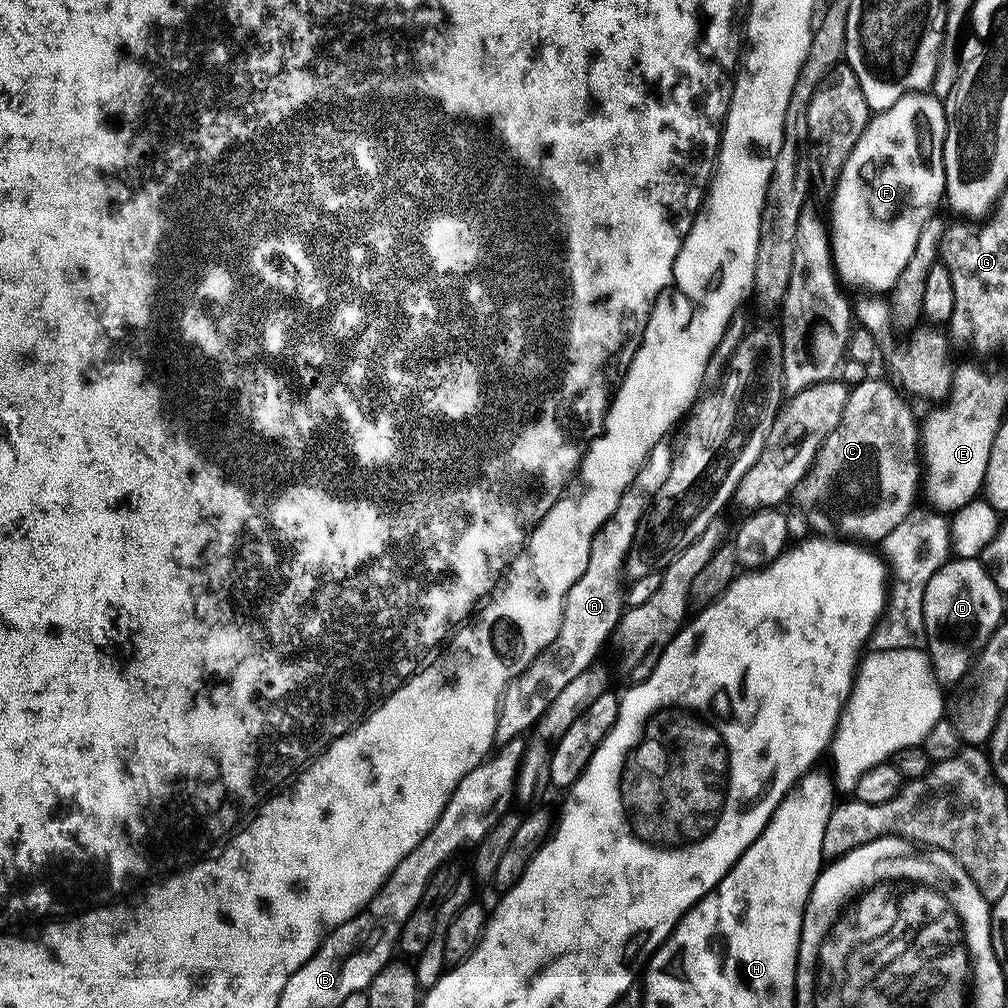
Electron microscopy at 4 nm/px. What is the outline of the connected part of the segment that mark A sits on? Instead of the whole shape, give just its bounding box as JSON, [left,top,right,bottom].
[496,491,652,745]

